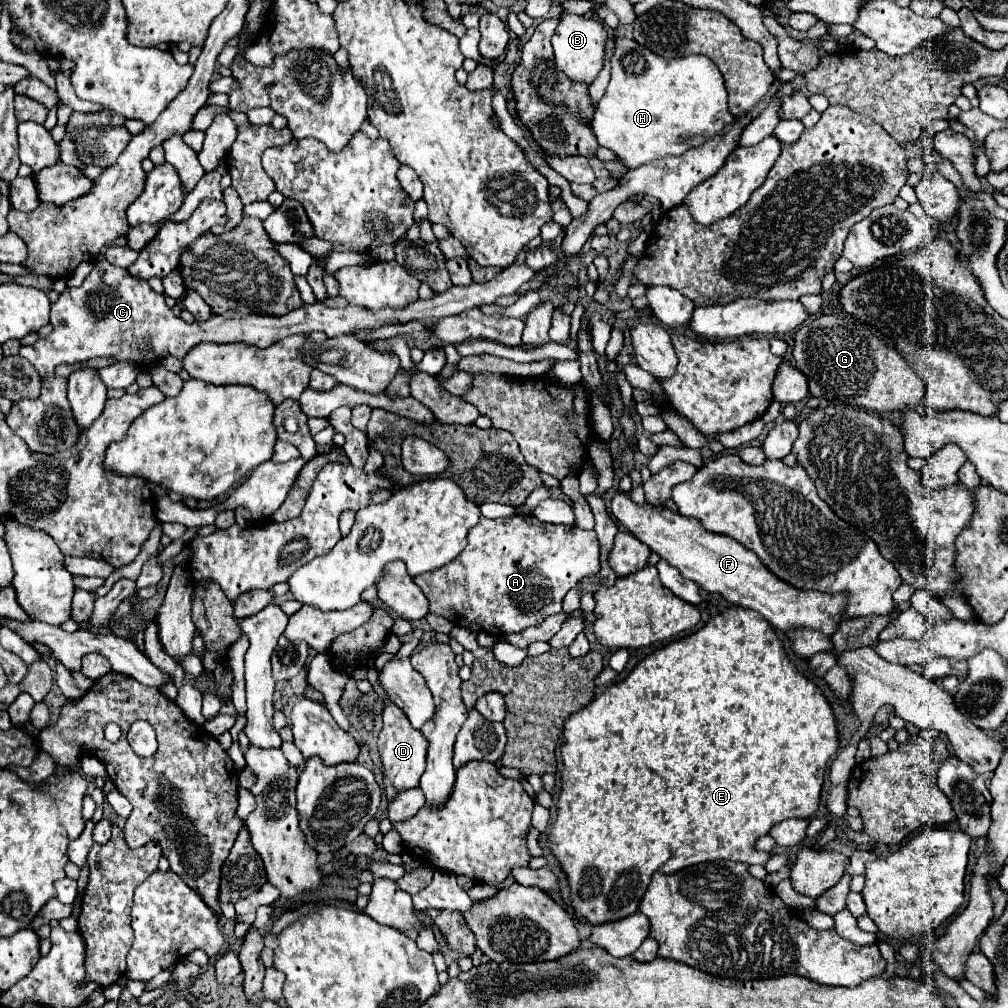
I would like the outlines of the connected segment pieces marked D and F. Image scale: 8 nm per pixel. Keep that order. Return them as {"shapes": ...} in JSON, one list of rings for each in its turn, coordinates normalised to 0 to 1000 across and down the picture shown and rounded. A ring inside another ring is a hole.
{"shapes":[[[[386,697],[380,703],[380,723],[376,727],[376,749],[378,749],[378,757],[380,757],[380,787],[384,791],[384,797],[388,797],[396,787],[416,781],[416,773],[422,765],[422,731],[418,729],[418,725],[406,721],[406,715],[402,713],[402,709],[398,709],[396,701]]],[[[612,489],[606,495],[604,507],[616,523],[638,537],[666,563],[674,564],[680,574],[691,578],[703,588],[717,590],[727,600],[755,608],[775,628],[789,622],[807,622],[809,626],[826,630],[836,616],[834,602],[838,602],[838,590],[791,586],[789,582],[781,582],[765,566],[759,566],[759,563],[755,563],[755,557],[751,557],[751,551],[747,551],[735,539],[723,535],[721,531],[699,527],[693,519],[689,519],[689,515],[678,513],[662,503],[650,503],[644,499],[632,501],[624,495],[622,489]]]]}

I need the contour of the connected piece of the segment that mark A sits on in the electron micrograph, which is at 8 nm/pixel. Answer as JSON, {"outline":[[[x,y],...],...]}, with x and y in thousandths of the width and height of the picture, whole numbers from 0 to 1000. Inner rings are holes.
{"outline":[[[509,511],[509,513],[503,513],[503,515],[483,515],[483,513],[477,513],[475,519],[465,527],[465,539],[463,543],[455,549],[455,553],[451,553],[447,559],[439,561],[438,564],[432,564],[428,568],[418,568],[414,570],[410,576],[414,578],[414,582],[420,586],[420,590],[426,594],[426,608],[430,610],[438,610],[441,614],[445,614],[449,620],[457,620],[457,622],[463,622],[471,628],[487,628],[487,630],[501,630],[501,628],[513,628],[513,626],[519,626],[521,622],[527,622],[529,618],[537,618],[537,614],[541,614],[541,610],[549,610],[553,606],[557,606],[557,596],[561,592],[561,588],[570,582],[578,572],[584,572],[584,570],[592,570],[594,566],[594,537],[592,537],[592,531],[590,527],[580,527],[572,521],[568,523],[561,523],[561,521],[545,521],[545,519],[537,519],[535,515],[529,515],[529,511]]]}

